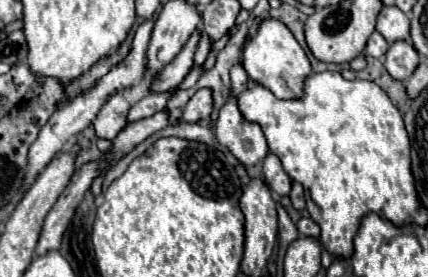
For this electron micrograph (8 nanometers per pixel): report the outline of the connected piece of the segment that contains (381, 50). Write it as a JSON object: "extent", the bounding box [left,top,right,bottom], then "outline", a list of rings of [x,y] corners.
{"extent":[366,31,390,59],"outline":[[[374,31],[374,33],[370,35],[370,39],[368,39],[368,45],[366,45],[366,55],[376,57],[376,59],[382,59],[382,57],[386,55],[388,47],[390,47],[390,45],[386,43],[386,39],[382,39],[382,35],[380,35],[378,31]]]}

